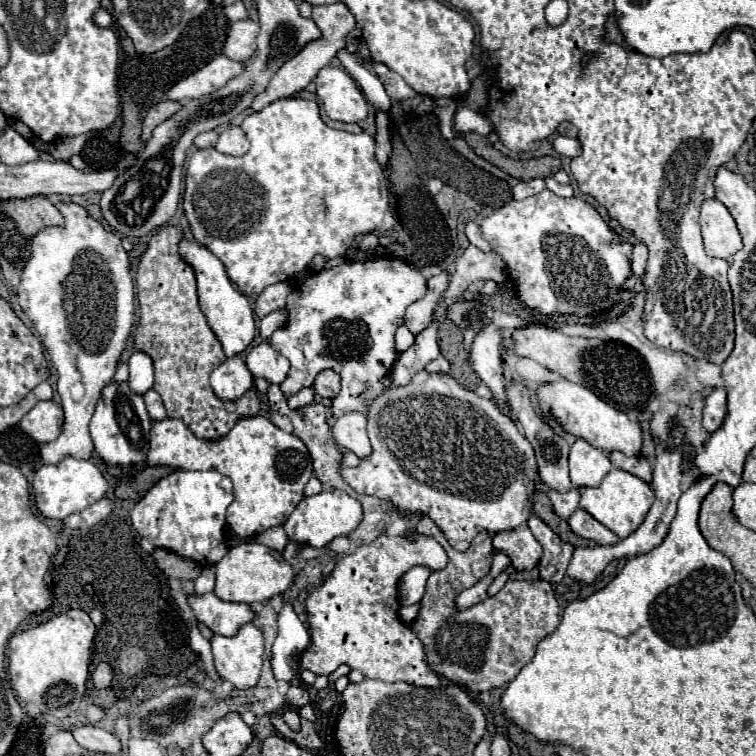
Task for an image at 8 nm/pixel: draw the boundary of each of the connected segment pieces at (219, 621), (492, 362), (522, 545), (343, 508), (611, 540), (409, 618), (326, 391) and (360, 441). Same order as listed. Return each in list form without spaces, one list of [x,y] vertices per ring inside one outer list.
[[[213,592],[203,596],[189,594],[187,602],[195,618],[203,622],[207,628],[211,628],[213,634],[221,634],[221,636],[233,636],[239,630],[239,626],[255,618],[255,612],[247,604],[219,600]]]
[[[489,324],[481,330],[481,334],[473,340],[473,348],[469,352],[469,364],[475,374],[483,380],[483,384],[491,392],[493,404],[507,412],[507,400],[503,390],[503,366],[501,366],[501,332],[495,324]]]
[[[519,526],[509,532],[497,532],[493,536],[493,554],[507,554],[511,560],[511,566],[521,570],[533,570],[543,554],[541,544],[535,540],[531,530],[527,526]]]
[[[323,490],[315,496],[303,498],[299,502],[299,506],[293,510],[293,514],[289,516],[289,522],[283,524],[283,528],[289,536],[289,540],[303,542],[303,544],[309,544],[313,548],[323,548],[333,538],[347,536],[349,532],[353,532],[359,526],[361,516],[363,516],[361,504],[355,498],[347,496],[341,490]]]
[[[575,510],[571,514],[571,518],[567,520],[571,530],[587,540],[593,540],[597,544],[617,544],[619,536],[615,532],[611,532],[609,528],[605,528],[601,522],[597,522],[589,512],[585,510]]]
[[[413,604],[413,606],[405,606],[399,610],[399,618],[405,622],[405,624],[411,624],[421,612],[421,604]]]
[[[323,370],[317,374],[315,378],[315,392],[323,398],[335,398],[337,392],[339,392],[339,384],[341,384],[341,376],[333,370]]]
[[[349,412],[335,420],[331,432],[339,446],[343,446],[343,448],[355,452],[359,458],[363,458],[371,452],[365,424],[367,424],[367,416],[363,412]]]

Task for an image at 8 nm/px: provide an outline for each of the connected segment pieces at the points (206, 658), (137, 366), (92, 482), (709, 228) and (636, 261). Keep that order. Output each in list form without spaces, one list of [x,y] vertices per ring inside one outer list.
[[[187,622],[187,628],[189,628],[189,642],[191,642],[191,648],[201,656],[209,678],[219,678],[217,672],[213,670],[213,656],[211,656],[211,644],[209,644],[209,640],[205,640],[205,638],[199,634],[199,630],[197,630],[195,624]]]
[[[135,350],[129,358],[129,386],[137,394],[145,394],[153,386],[153,362],[141,350]]]
[[[67,456],[63,462],[55,464],[55,466],[41,466],[33,476],[31,488],[33,488],[33,496],[35,496],[39,514],[45,518],[63,520],[73,512],[81,512],[95,500],[101,500],[103,494],[107,492],[109,484],[105,480],[103,470],[95,462],[77,460],[77,458]]]
[[[705,200],[701,206],[701,232],[705,242],[705,252],[713,258],[729,260],[735,252],[743,248],[741,234],[735,226],[733,216],[719,200]]]
[[[635,242],[633,244],[633,258],[631,258],[631,272],[641,276],[645,262],[647,262],[647,248],[641,242]]]

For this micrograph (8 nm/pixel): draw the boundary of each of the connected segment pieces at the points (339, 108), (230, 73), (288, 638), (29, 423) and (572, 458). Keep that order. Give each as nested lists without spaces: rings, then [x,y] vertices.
[[[325,66],[315,78],[315,86],[331,120],[361,122],[367,118],[369,102],[357,82],[343,72],[343,68]]]
[[[217,56],[209,64],[205,64],[201,70],[185,76],[183,80],[175,82],[165,96],[169,100],[185,100],[185,98],[201,98],[215,90],[219,90],[227,80],[235,78],[243,70],[243,64],[235,64],[233,60],[227,60],[225,56]]]
[[[283,604],[279,612],[279,634],[273,642],[273,676],[275,680],[291,682],[299,670],[299,658],[309,646],[309,632],[297,618],[291,604]]]
[[[55,400],[37,402],[35,408],[27,412],[19,422],[19,428],[27,436],[31,436],[37,444],[55,440],[61,434],[61,426],[63,426],[63,410]]]
[[[577,440],[569,452],[569,472],[573,486],[597,486],[611,470],[611,460],[603,450],[593,448],[587,440]]]

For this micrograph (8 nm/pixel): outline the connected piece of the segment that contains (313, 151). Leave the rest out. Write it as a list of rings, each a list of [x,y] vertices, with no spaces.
[[[281,98],[269,106],[265,106],[261,112],[255,112],[251,116],[247,116],[241,124],[241,128],[245,130],[245,134],[249,136],[251,148],[247,154],[243,156],[227,156],[227,154],[219,154],[215,148],[203,148],[203,150],[195,150],[189,158],[187,164],[187,178],[185,178],[185,194],[183,194],[183,210],[185,216],[189,220],[189,228],[193,238],[203,244],[205,248],[209,248],[225,266],[231,282],[249,296],[257,296],[261,294],[267,286],[283,282],[295,274],[299,274],[301,270],[305,270],[309,266],[309,262],[313,260],[315,254],[323,254],[325,258],[337,258],[343,256],[347,252],[347,248],[353,244],[355,236],[359,234],[367,234],[367,232],[387,232],[391,230],[395,218],[389,212],[389,184],[383,176],[383,170],[375,158],[375,140],[367,134],[349,134],[349,132],[341,132],[341,130],[333,130],[329,128],[321,116],[319,116],[319,106],[311,100],[301,100],[301,98]]]

